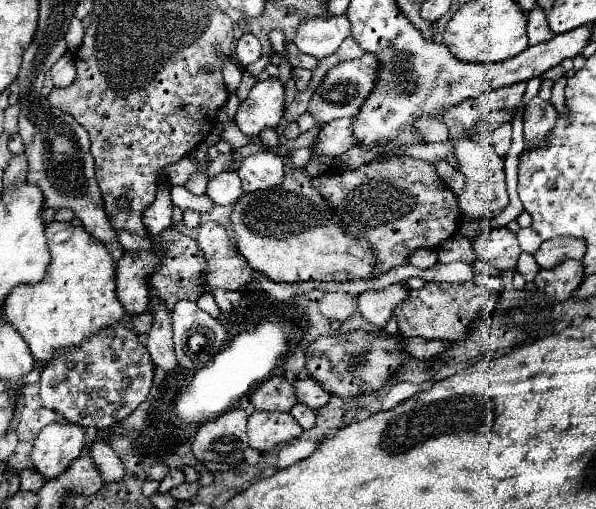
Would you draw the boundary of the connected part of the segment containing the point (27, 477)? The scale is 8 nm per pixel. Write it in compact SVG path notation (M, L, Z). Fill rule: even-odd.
M25 469L19 475L21 475L21 489L23 491L37 493L45 485L45 477L39 471L35 471L35 469Z

